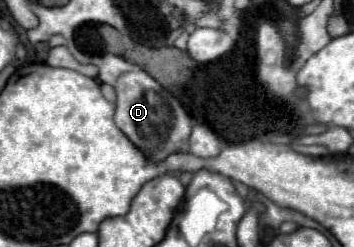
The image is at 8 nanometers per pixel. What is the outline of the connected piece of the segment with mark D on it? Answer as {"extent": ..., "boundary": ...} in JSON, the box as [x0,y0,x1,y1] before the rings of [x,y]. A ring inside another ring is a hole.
{"extent":[116,69,192,161],"boundary":[[[136,69],[122,73],[116,81],[116,127],[152,161],[162,161],[172,153],[188,153],[188,137],[192,131],[190,117],[180,101],[160,87],[146,71]]]}

